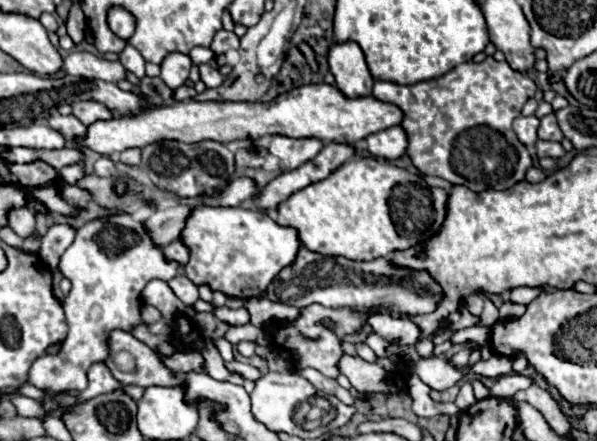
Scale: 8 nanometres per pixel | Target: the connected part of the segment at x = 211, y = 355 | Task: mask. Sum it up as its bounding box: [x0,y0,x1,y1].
[200,338,244,384]

